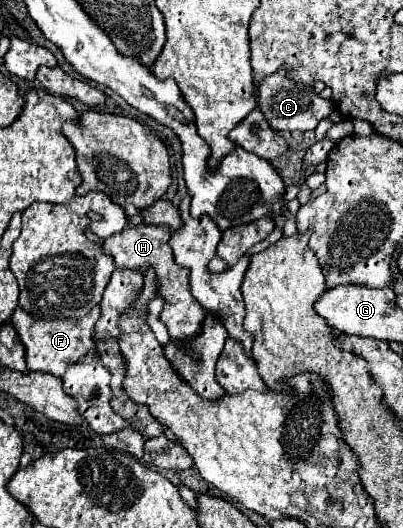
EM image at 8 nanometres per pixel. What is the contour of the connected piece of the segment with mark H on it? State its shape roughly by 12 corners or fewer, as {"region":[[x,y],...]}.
{"region":[[127,226],[105,240],[89,232],[117,268],[155,270],[159,320],[187,346],[207,312],[175,264],[171,230]]}

